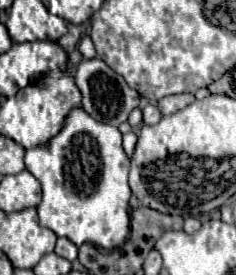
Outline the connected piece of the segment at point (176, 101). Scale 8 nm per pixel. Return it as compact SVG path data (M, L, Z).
M182 93L182 95L170 95L170 97L160 99L158 107L160 107L162 115L170 115L170 113L176 113L176 111L188 107L194 101L196 101L196 97L192 93Z

